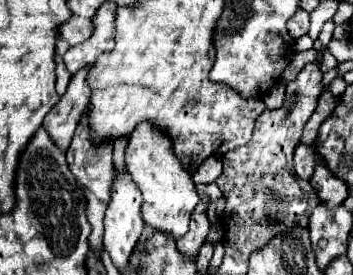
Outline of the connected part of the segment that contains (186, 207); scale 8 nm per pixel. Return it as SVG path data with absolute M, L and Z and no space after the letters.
M139 123L133 129L133 135L129 137L129 147L125 151L125 165L143 193L143 205L141 205L143 221L149 223L153 229L169 231L175 239L179 239L189 229L191 213L195 205L201 201L201 197L195 189L193 177L189 175L189 171L185 171L185 167L181 167L181 159L173 155L171 143L173 141L165 135L165 131L153 127L153 123Z

